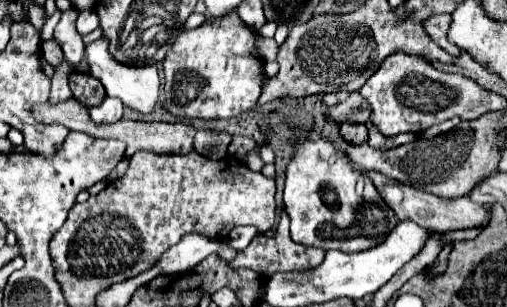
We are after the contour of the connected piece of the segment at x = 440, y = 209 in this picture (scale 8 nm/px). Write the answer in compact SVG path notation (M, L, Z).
M364 171L366 177L372 177L372 183L376 183L380 197L384 197L386 205L396 213L400 221L416 221L416 225L432 231L452 231L452 229L468 229L476 225L486 225L490 215L484 209L484 205L472 203L468 197L458 197L458 199L442 199L430 193L424 193L422 189L416 189L412 185L404 185L400 181L388 179L386 175L378 171Z

